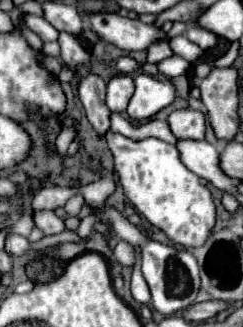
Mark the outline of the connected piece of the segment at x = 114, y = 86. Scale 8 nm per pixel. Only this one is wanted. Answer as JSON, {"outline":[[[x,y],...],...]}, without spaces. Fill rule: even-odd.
{"outline":[[[115,75],[107,83],[107,107],[111,111],[123,113],[129,105],[129,99],[133,97],[133,91],[135,91],[135,85],[131,75]]]}

